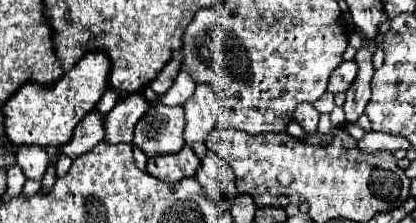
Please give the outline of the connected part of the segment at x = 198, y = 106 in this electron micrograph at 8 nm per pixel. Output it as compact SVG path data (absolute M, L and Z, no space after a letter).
M196 86L194 96L184 104L186 146L206 140L206 134L216 126L218 110L222 110L222 106L218 106L218 98L214 98L214 90L210 90L210 86Z

